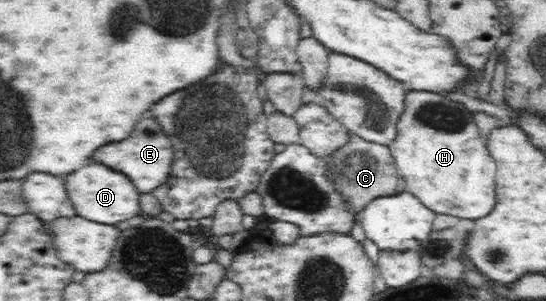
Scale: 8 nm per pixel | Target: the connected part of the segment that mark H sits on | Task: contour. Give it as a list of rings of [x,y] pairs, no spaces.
[[[408,90],[405,103],[405,111],[397,123],[399,135],[389,147],[396,172],[405,182],[405,191],[417,197],[434,215],[471,219],[474,222],[489,215],[497,201],[495,161],[487,151],[487,141],[479,136],[479,129],[473,120],[474,113],[463,103],[438,92]]]

